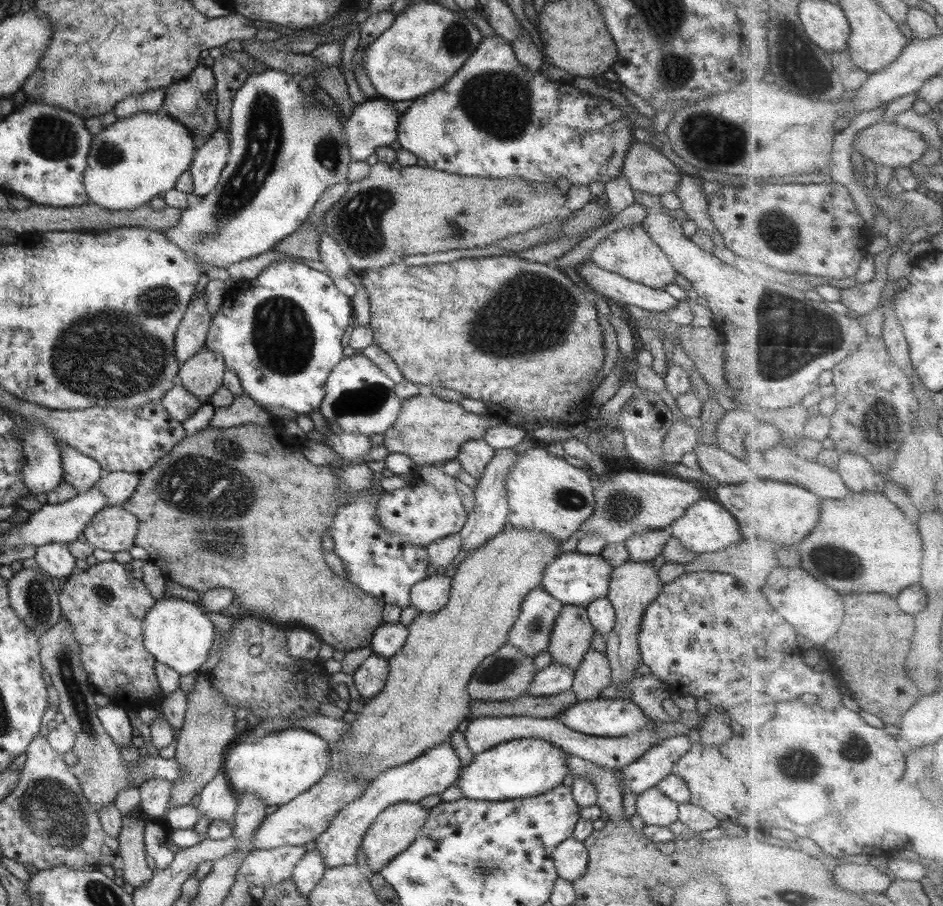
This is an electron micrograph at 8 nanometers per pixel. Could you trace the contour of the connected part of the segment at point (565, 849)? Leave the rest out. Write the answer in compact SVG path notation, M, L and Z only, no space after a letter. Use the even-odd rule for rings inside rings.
M571 836L556 846L552 858L560 878L571 883L584 876L588 866L588 851L585 844Z

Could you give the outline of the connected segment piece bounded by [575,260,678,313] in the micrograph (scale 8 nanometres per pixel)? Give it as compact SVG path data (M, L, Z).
M590 260L586 262L584 266L575 267L578 275L585 279L586 285L596 290L597 294L602 294L606 300L610 298L620 305L638 306L656 313L672 310L674 304L678 304L678 300L662 288L637 284L625 277L604 271Z

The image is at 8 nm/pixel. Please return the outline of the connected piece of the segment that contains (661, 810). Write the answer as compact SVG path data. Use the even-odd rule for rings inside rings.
M656 786L637 796L637 814L645 825L670 827L679 818L677 802L662 794Z

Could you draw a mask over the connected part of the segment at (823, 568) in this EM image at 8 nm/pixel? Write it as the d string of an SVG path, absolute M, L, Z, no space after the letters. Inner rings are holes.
M856 493L858 496L846 496L846 500L828 500L822 508L820 528L804 540L802 556L804 568L814 572L820 580L840 590L842 594L852 592L876 592L884 590L890 596L900 596L904 589L922 582L924 578L924 557L926 557L926 542L920 526L914 526L906 512L888 498L885 493Z

